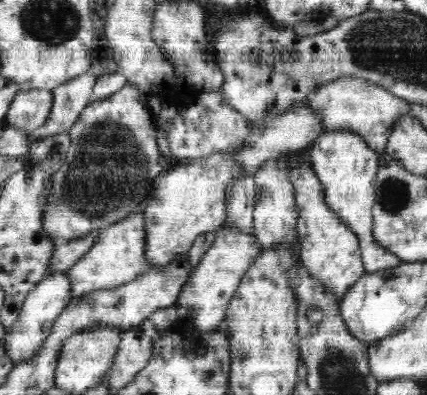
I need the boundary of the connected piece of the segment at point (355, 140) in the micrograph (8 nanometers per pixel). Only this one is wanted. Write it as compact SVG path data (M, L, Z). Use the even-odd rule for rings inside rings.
M328 130L308 147L308 155L312 160L314 172L320 178L320 184L324 188L324 201L328 208L346 222L354 234L358 236L364 271L374 273L381 269L393 268L403 261L390 250L380 246L374 240L373 234L373 205L375 202L375 179L380 167L380 154L363 141L357 133L350 130Z

